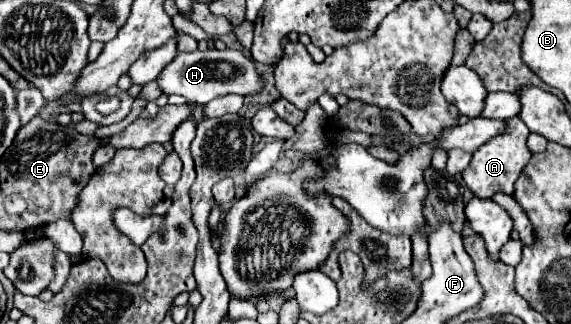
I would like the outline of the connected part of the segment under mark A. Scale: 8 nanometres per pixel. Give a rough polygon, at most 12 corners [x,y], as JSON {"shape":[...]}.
{"shape":[[512,117],[472,153],[464,183],[474,195],[514,191],[532,155],[530,131]]}

